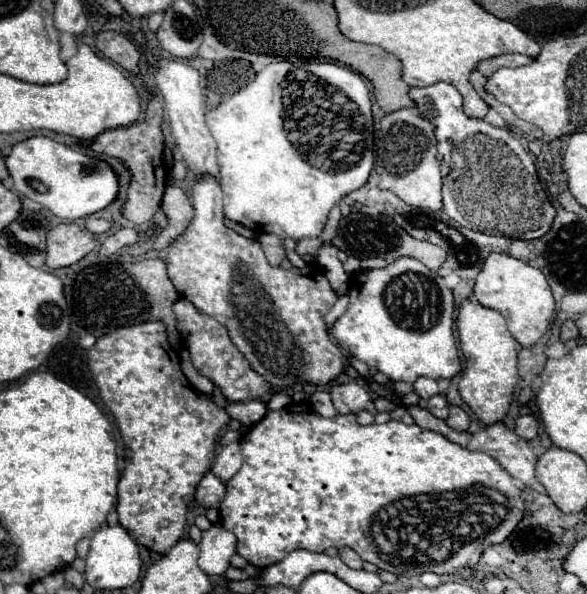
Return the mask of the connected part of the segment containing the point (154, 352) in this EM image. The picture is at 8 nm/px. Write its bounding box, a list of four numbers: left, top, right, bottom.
[87,321,229,555]

